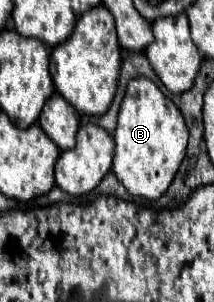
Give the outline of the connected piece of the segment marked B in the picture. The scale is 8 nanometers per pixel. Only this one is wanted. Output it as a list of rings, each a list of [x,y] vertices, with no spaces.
[[[131,79],[113,137],[117,143],[113,173],[121,185],[135,197],[159,199],[171,185],[187,149],[187,125],[175,103],[169,101],[151,79]]]

